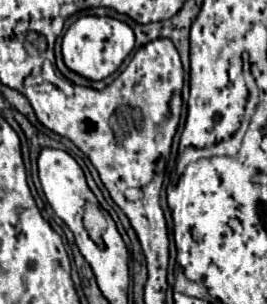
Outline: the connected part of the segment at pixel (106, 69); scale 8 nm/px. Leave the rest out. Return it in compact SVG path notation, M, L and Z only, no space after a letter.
M79 17L65 31L61 53L63 53L65 65L71 71L75 71L77 75L89 81L101 81L113 75L121 67L123 59L131 53L133 45L135 45L133 29L127 23L111 17Z

